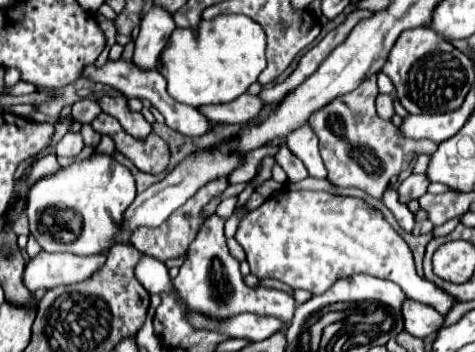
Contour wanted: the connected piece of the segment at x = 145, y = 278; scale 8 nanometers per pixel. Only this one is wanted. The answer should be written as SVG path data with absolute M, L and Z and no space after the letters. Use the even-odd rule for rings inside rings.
M140 253L140 261L136 265L136 277L148 293L154 293L154 295L174 293L174 285L172 285L172 277L168 275L168 267L156 257Z

